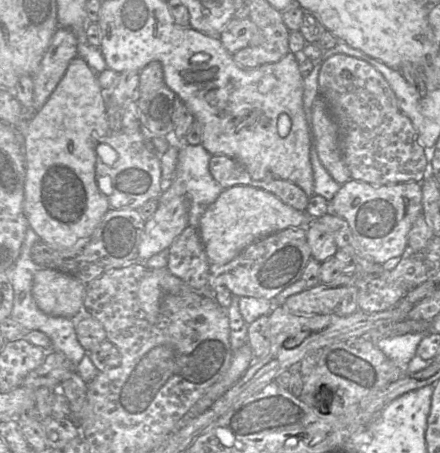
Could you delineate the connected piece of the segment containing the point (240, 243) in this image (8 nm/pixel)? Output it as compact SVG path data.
M236 185L222 193L200 218L199 235L210 263L226 264L250 244L290 227L307 228L310 218L278 197L252 186Z

